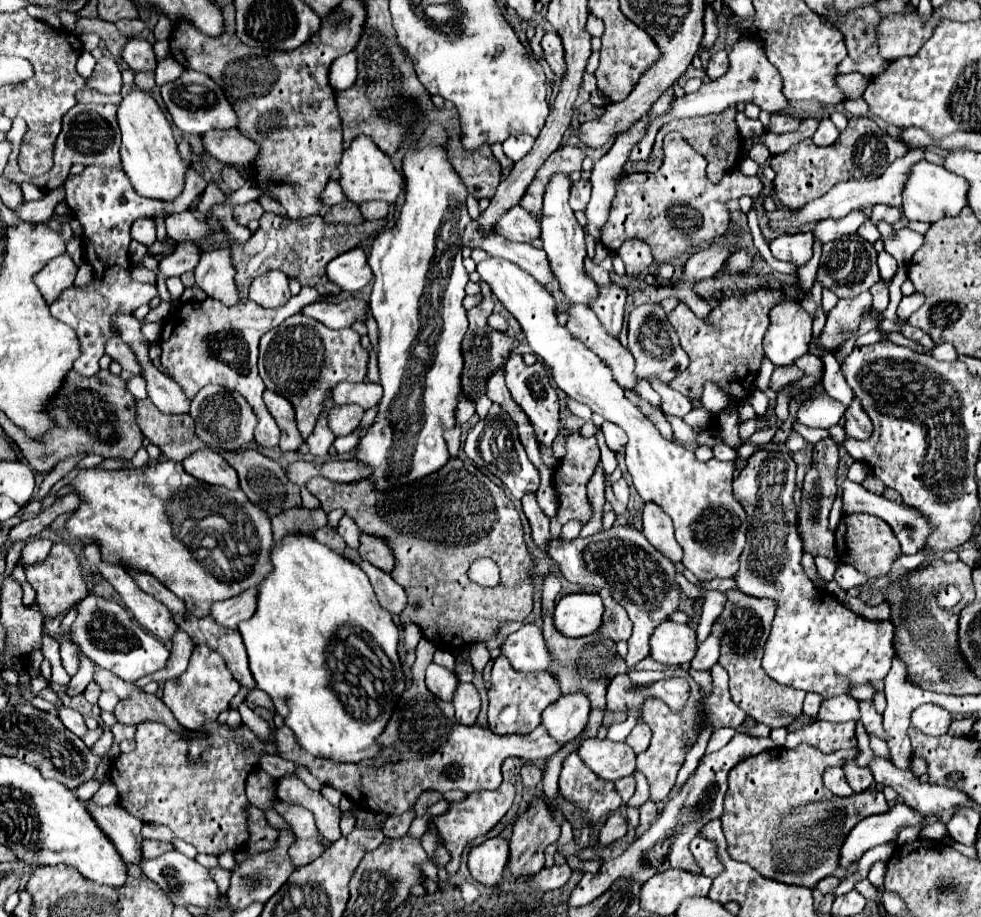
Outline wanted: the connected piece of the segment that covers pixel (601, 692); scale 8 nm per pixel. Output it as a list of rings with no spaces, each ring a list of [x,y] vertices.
[[[552,614],[544,616],[544,640],[548,646],[548,652],[552,656],[552,670],[550,676],[558,682],[562,692],[576,692],[582,690],[590,696],[592,708],[604,708],[606,698],[606,684],[610,678],[614,678],[620,672],[630,672],[626,662],[618,658],[616,644],[612,640],[606,640],[604,636],[598,636],[596,632],[586,638],[566,638],[556,632],[552,624]]]

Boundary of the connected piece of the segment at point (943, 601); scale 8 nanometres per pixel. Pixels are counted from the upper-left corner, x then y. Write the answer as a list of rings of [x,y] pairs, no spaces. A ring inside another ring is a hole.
[[[948,586],[948,588],[944,588],[940,594],[938,594],[938,604],[940,604],[940,608],[952,608],[952,606],[956,606],[960,602],[960,592],[954,588],[954,586]]]

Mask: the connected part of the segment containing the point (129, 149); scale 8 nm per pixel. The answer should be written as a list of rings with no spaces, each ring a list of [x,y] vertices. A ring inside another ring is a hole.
[[[128,92],[118,104],[118,126],[122,132],[122,166],[136,192],[160,200],[172,200],[178,196],[188,164],[178,156],[172,128],[156,100],[148,92]]]

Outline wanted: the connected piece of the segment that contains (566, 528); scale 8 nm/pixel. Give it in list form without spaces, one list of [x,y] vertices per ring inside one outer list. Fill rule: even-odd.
[[[572,520],[572,522],[564,524],[564,526],[562,526],[562,538],[564,538],[564,540],[576,538],[576,536],[580,534],[580,528],[582,528],[582,522],[580,522],[580,520]]]

